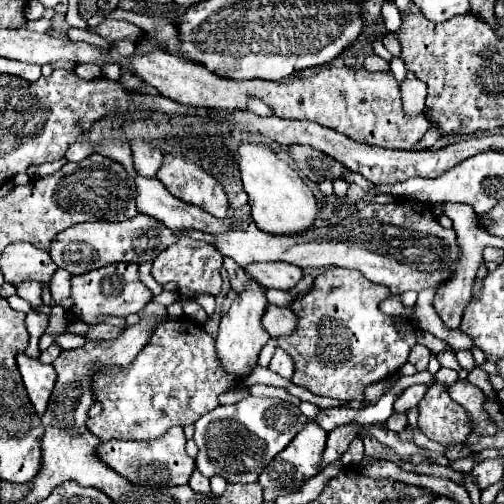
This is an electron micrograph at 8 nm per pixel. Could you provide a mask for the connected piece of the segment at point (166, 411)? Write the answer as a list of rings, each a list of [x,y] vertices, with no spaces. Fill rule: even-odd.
[[[165,320],[153,332],[149,344],[137,354],[131,366],[123,368],[99,368],[91,374],[91,388],[97,402],[101,402],[103,410],[99,416],[87,420],[87,428],[101,436],[101,440],[155,440],[163,436],[173,426],[195,424],[203,414],[215,410],[219,406],[217,396],[229,392],[233,384],[237,384],[237,376],[223,370],[221,360],[215,350],[215,336],[211,336],[203,326],[191,320]]]

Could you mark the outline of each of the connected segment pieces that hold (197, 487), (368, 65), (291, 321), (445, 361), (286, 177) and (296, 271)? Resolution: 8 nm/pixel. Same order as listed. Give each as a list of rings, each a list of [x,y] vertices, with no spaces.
[[[195,470],[189,480],[189,486],[193,492],[209,492],[209,478],[203,478],[203,474]]]
[[[371,54],[371,56],[365,58],[365,70],[369,70],[369,72],[383,72],[383,70],[389,70],[389,62],[379,58],[379,56],[375,56],[375,54]]]
[[[267,306],[267,312],[263,314],[263,328],[271,334],[271,338],[289,336],[297,326],[297,316],[291,308],[279,308],[279,306]]]
[[[449,348],[447,352],[443,352],[443,354],[436,355],[437,360],[441,362],[441,366],[445,366],[445,368],[451,368],[451,370],[461,370],[461,366],[457,364],[457,360],[455,360],[455,352]]]
[[[241,142],[235,158],[239,164],[243,188],[249,196],[251,216],[259,230],[269,234],[299,234],[313,226],[317,216],[317,202],[313,192],[285,160],[279,160],[279,156],[267,144]]]
[[[267,262],[267,264],[249,264],[245,266],[245,272],[255,278],[265,288],[277,288],[277,290],[289,290],[293,288],[303,272],[299,266],[287,264],[287,262]]]

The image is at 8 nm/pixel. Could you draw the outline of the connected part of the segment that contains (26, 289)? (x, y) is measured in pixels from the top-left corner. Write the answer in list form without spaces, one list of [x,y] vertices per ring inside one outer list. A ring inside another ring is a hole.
[[[23,282],[21,286],[17,286],[17,294],[23,300],[27,300],[35,308],[35,312],[39,312],[39,306],[43,304],[41,292],[43,292],[43,284],[39,284],[39,282]]]

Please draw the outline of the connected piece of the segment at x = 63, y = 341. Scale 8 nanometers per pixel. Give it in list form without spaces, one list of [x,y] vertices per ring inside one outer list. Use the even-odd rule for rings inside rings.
[[[65,332],[65,334],[57,334],[55,336],[55,344],[59,348],[63,348],[63,350],[67,350],[67,348],[79,348],[79,346],[85,344],[85,338],[83,336],[75,336],[71,332]]]

